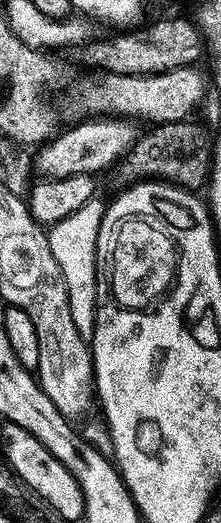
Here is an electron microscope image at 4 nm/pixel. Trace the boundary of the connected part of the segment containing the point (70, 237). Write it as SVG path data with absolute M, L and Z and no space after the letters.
M96 199L85 203L81 211L54 225L49 233L53 259L57 259L57 267L61 267L61 275L69 291L69 308L73 311L73 323L77 323L77 331L81 331L81 335L88 343L94 342L95 320L99 310L99 236L105 212L104 202L101 201Z

